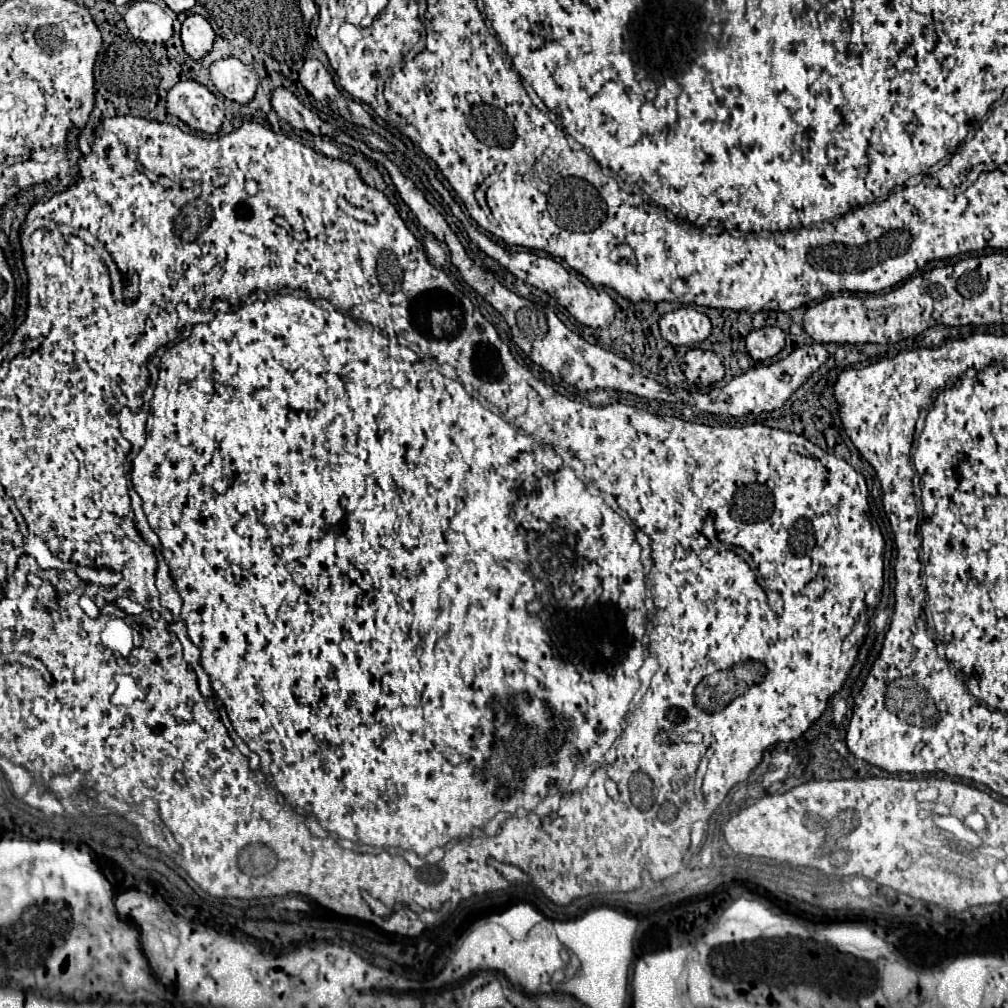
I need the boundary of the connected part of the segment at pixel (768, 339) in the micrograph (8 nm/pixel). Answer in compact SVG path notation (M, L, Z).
M779 327L755 329L747 335L747 353L755 361L775 357L785 347L785 333Z

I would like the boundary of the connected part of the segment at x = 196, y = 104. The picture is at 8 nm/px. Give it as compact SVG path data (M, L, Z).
M181 81L167 95L167 111L191 129L215 135L225 119L223 101L197 81Z

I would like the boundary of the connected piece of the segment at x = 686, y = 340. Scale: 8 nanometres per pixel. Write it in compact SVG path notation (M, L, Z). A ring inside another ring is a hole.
M679 307L661 317L659 329L665 341L671 345L695 345L711 335L711 321L705 313Z

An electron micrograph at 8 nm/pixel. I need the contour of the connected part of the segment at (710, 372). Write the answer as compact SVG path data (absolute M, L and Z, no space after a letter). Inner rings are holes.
M691 349L679 359L679 365L681 365L685 379L699 387L713 385L713 383L721 381L725 375L723 361L713 351Z

